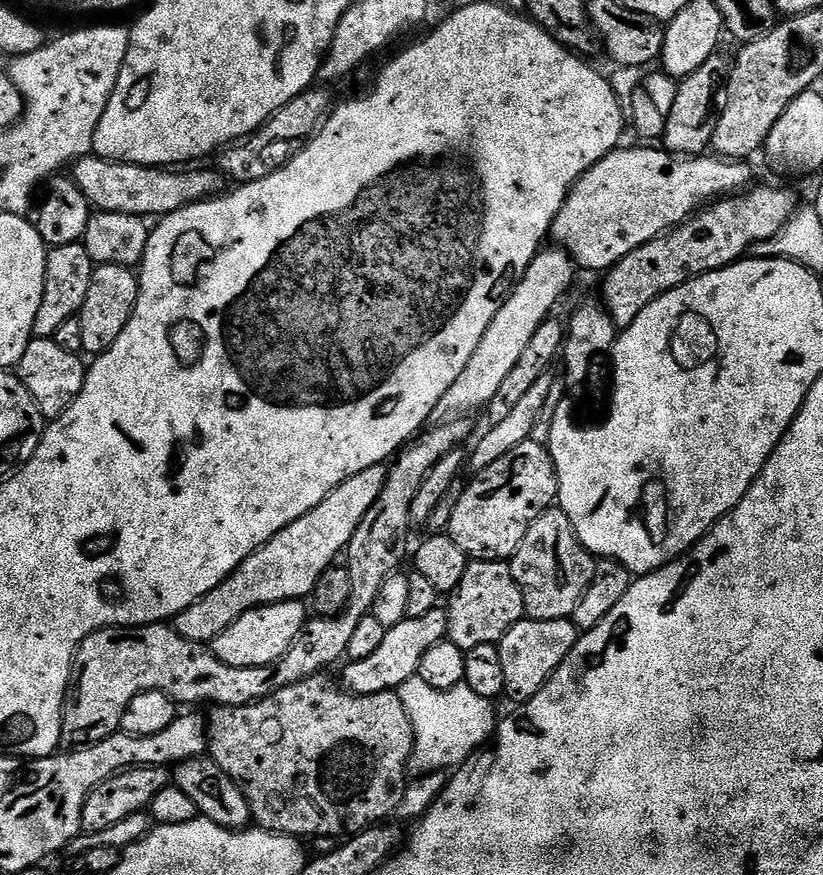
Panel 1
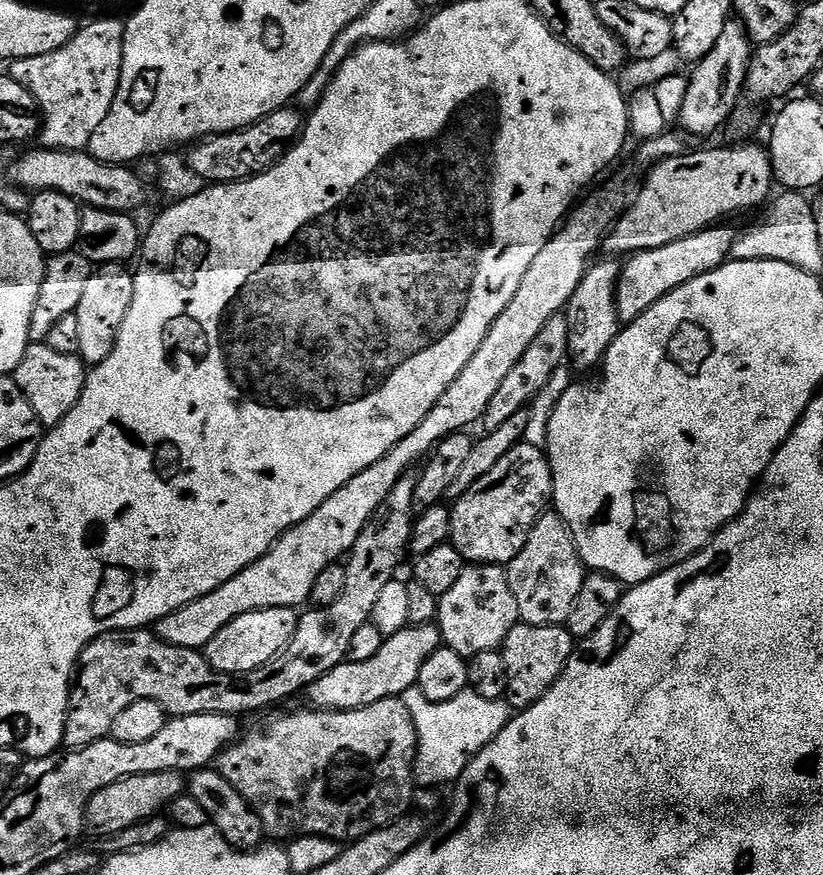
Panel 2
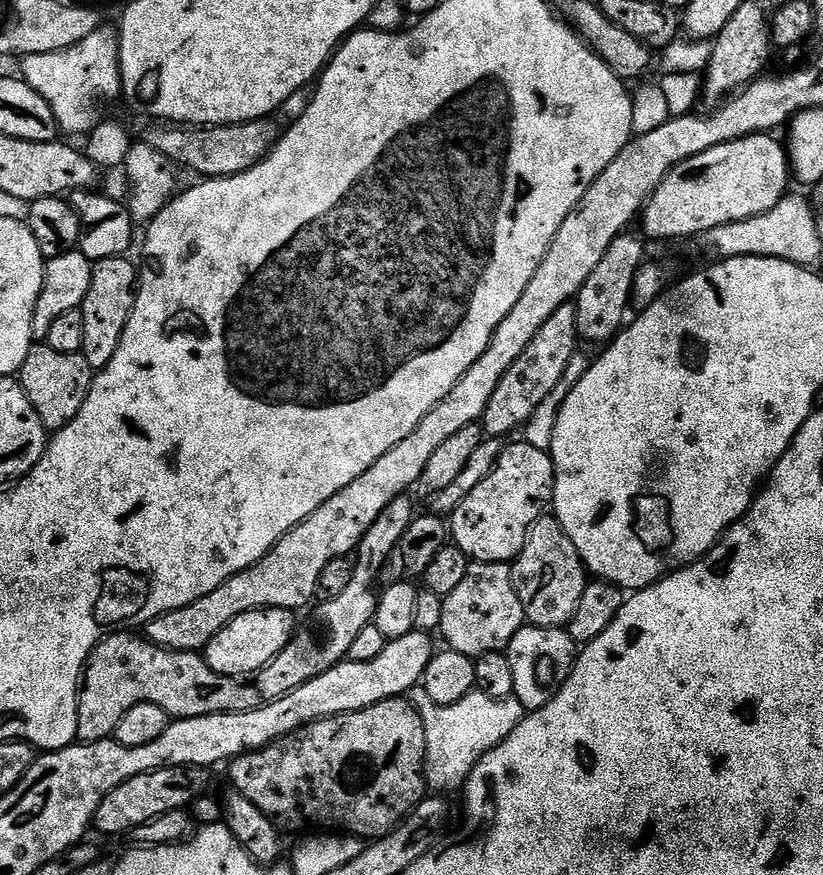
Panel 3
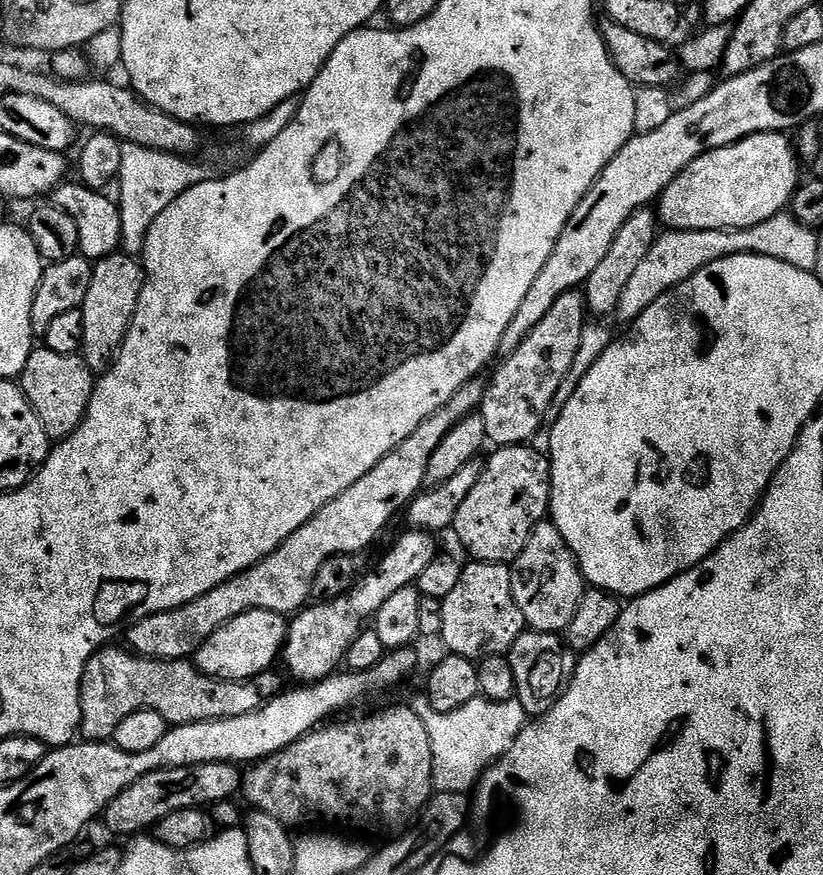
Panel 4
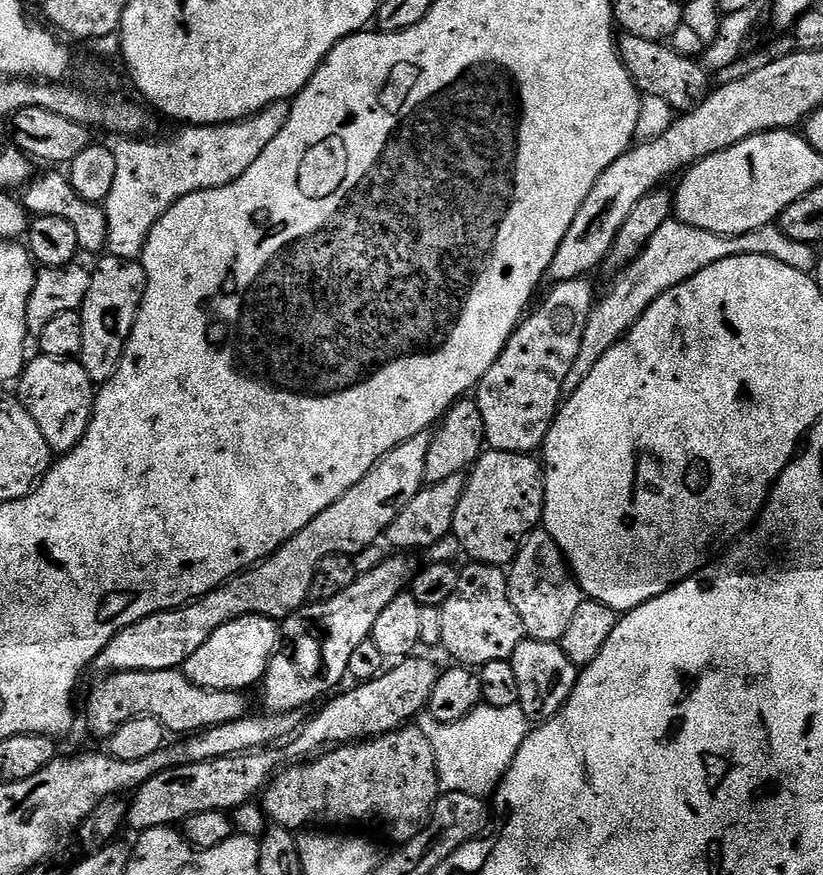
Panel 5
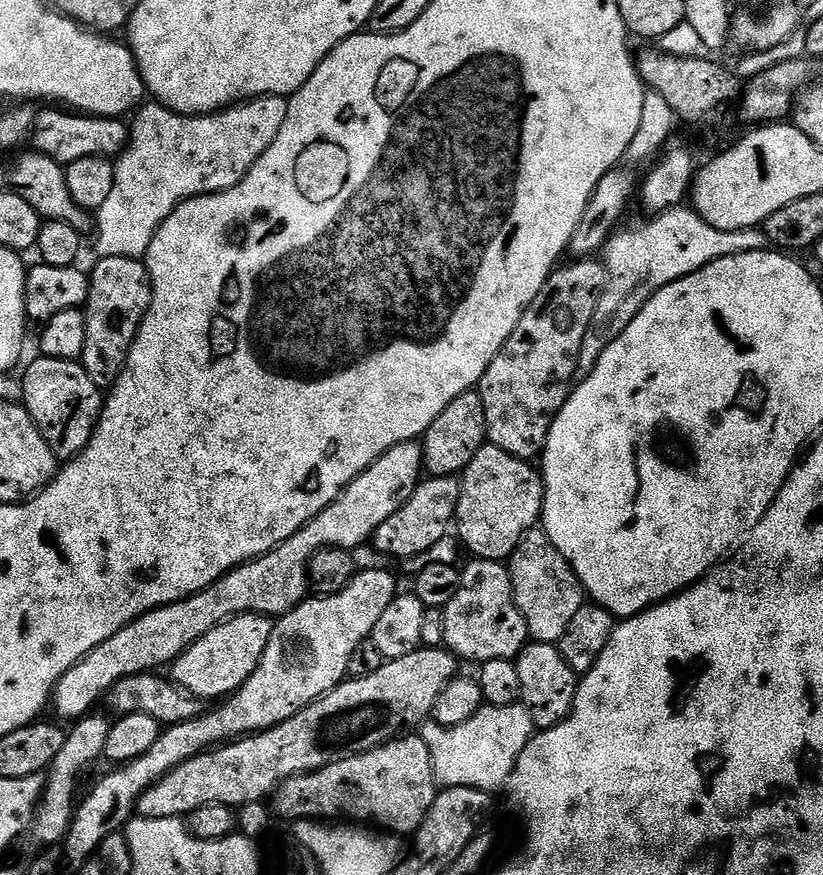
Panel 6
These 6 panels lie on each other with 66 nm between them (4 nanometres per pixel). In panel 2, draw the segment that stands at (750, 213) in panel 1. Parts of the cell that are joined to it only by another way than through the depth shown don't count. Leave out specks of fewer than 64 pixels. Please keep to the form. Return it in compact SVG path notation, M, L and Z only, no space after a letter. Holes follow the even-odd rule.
M724 227L703 228L701 232L675 240L661 248L647 248L641 252L631 253L623 261L616 291L617 314L620 315L621 325L632 324L642 313L650 310L650 306L654 306L654 302L658 302L678 286L682 286L710 270L721 268L732 255L734 239L734 232Z

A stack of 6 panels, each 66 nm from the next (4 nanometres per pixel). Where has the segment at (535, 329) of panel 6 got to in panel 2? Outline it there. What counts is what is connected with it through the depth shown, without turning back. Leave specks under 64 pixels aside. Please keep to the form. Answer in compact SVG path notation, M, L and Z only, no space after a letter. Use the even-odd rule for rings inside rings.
M564 314L550 318L550 322L546 322L546 326L542 326L538 338L534 338L534 342L530 342L526 354L522 354L522 359L514 365L514 370L510 370L509 376L502 382L502 387L495 392L490 406L486 406L482 424L487 431L493 432L498 430L498 426L510 422L510 418L514 418L514 414L525 411L534 397L542 390L546 390L546 382L550 382L550 377L558 369L565 367L566 361L569 359L568 337L569 327Z

